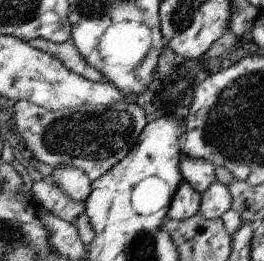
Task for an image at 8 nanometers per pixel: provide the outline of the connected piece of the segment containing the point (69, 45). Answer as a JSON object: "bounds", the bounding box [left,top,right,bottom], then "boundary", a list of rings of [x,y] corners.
{"bounds":[30,38,106,81],"boundary":[[[38,38],[30,42],[34,47],[42,51],[50,52],[58,56],[71,70],[85,75],[88,79],[102,81],[106,79],[105,73],[95,68],[88,58],[80,51],[73,39],[64,43],[53,42]]]}

